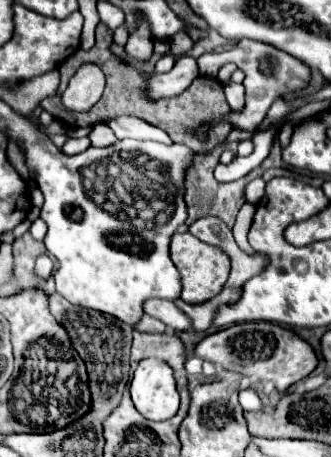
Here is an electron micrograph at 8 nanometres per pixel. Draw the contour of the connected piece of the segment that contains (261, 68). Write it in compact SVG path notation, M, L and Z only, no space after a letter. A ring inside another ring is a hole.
M243 38L239 40L233 48L229 50L223 50L223 52L209 52L209 54L203 54L199 58L201 62L201 74L205 76L217 76L219 72L219 66L227 64L227 62L235 62L243 72L245 72L245 80L243 80L243 86L245 86L245 96L247 96L247 104L243 108L243 112L235 114L231 112L229 114L229 122L233 128L239 128L239 130L255 130L261 120L267 116L271 104L277 100L277 98L283 98L285 94L289 92L299 92L303 88L307 88L309 80L311 80L311 68L305 64L305 62L299 62L295 56L275 48L275 46L269 46L265 42L257 42L257 40L249 40L249 38Z

